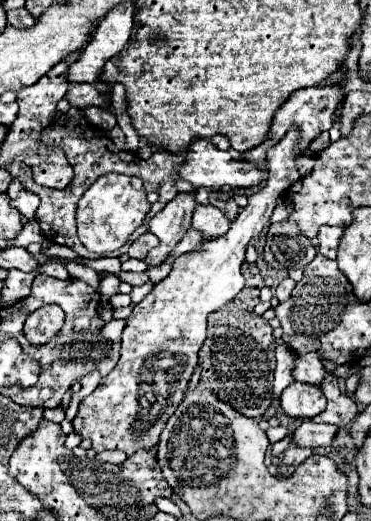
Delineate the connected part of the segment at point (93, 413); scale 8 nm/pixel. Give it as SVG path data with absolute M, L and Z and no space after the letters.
M290 130L268 150L268 178L264 186L248 198L248 206L240 210L230 230L214 240L202 240L198 250L178 256L172 272L158 282L126 318L118 364L80 404L72 422L78 436L92 440L94 452L122 450L132 456L138 450L156 448L160 432L182 402L194 366L198 364L198 352L206 340L208 314L228 304L244 288L240 266L248 242L258 242L276 200L300 178L296 158L302 156L302 152L296 152L296 146L298 130Z

